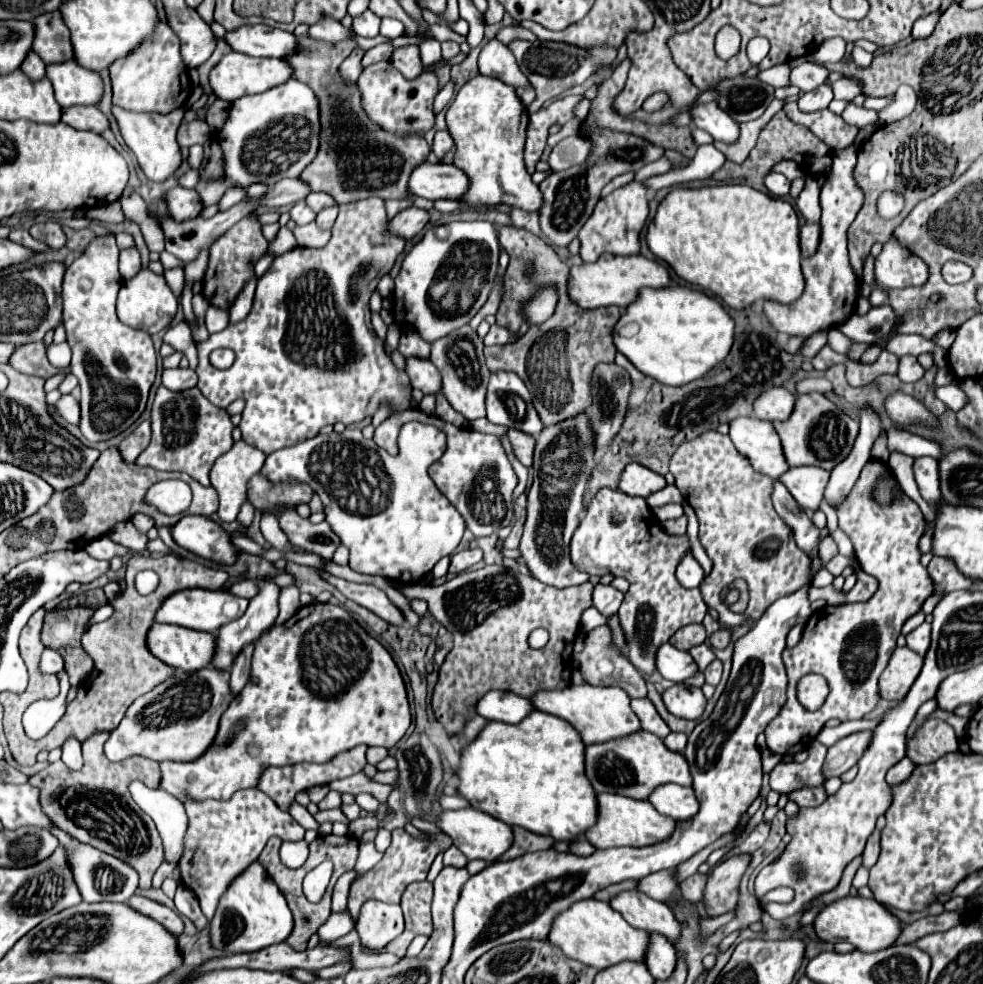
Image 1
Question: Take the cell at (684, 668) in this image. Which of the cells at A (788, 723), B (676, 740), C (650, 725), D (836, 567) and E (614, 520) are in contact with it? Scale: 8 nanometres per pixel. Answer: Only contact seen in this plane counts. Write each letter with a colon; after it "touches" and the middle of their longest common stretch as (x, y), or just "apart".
A: apart
B: apart
C: apart
D: apart
E: touches (656, 653)

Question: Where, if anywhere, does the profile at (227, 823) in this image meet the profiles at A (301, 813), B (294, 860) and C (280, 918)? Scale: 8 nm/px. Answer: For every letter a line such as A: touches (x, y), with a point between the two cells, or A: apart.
A: touches (296, 821)
B: touches (292, 840)
C: touches (228, 886)

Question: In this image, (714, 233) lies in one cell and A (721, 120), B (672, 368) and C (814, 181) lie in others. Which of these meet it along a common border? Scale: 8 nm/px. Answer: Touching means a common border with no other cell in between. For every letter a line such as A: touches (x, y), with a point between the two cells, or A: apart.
A: apart
B: touches (706, 292)
C: touches (796, 207)

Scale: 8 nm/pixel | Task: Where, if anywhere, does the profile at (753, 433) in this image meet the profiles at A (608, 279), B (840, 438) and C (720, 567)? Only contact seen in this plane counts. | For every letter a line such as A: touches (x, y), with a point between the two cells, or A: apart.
A: apart
B: touches (781, 444)
C: touches (747, 459)

